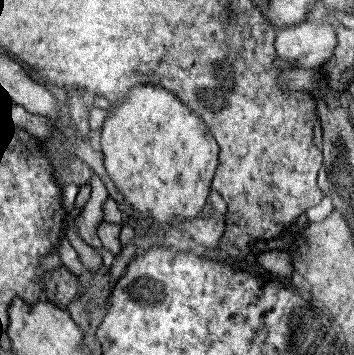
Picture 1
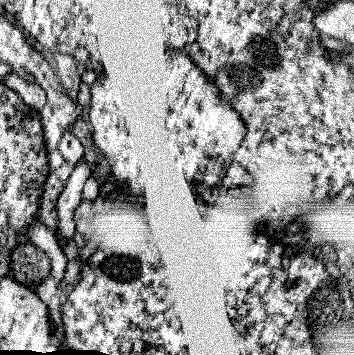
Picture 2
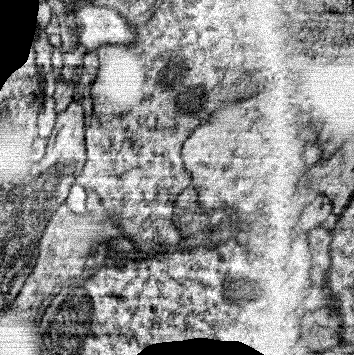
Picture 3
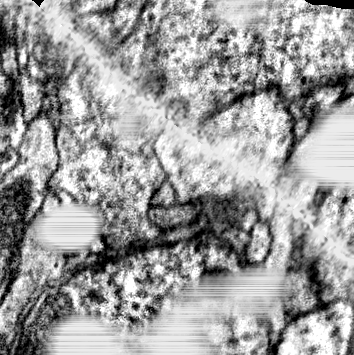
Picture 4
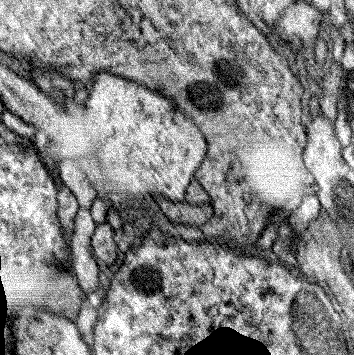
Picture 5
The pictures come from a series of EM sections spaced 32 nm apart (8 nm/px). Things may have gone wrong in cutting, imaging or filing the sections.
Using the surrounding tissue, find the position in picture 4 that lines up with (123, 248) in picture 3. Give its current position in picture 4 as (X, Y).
(101, 249)

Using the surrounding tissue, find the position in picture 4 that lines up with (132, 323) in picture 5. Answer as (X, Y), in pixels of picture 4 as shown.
(230, 325)

